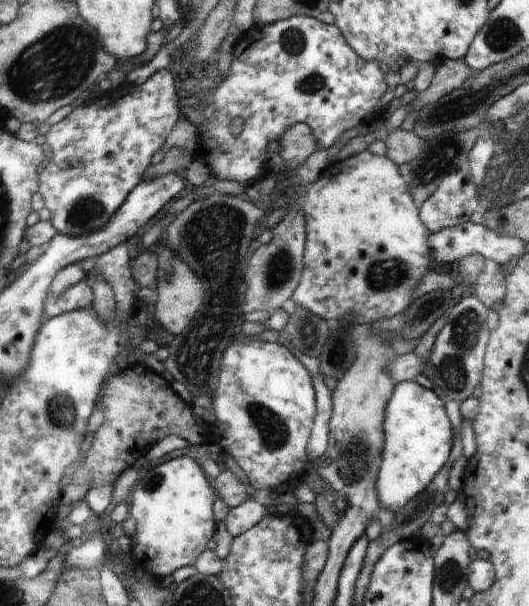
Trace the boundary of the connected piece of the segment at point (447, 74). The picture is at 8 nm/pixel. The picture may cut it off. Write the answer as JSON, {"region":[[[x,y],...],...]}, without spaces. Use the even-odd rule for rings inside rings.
{"region":[[[445,59],[436,64],[436,71],[430,87],[422,93],[414,92],[407,97],[407,100],[414,105],[415,110],[403,122],[403,128],[405,130],[413,128],[417,111],[423,105],[437,102],[442,96],[461,87],[467,79],[472,79],[478,72],[471,68],[464,59]]]}

